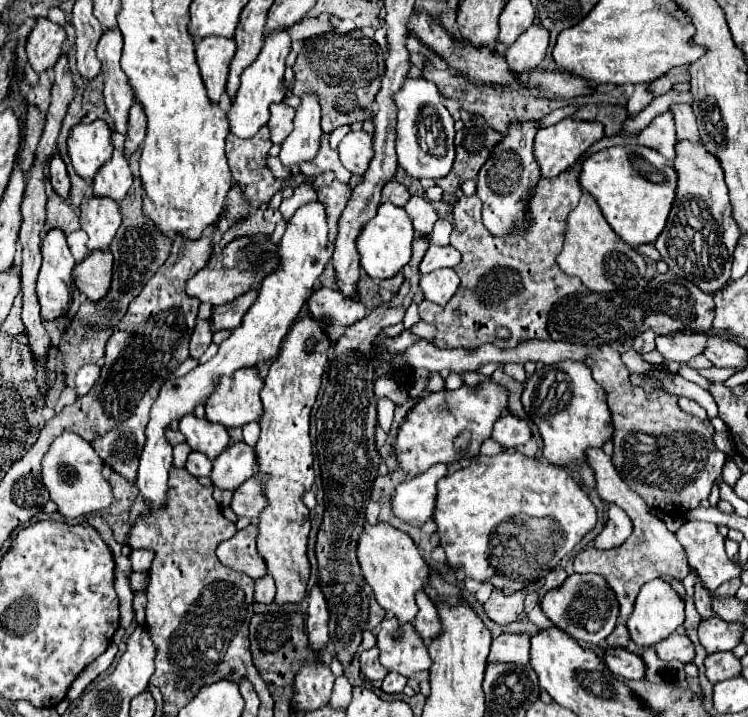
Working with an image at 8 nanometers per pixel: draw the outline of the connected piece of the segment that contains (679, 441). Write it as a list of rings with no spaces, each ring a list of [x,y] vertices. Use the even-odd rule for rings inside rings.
[[[609,345],[599,347],[591,351],[591,357],[587,357],[585,365],[589,365],[593,379],[607,391],[607,403],[613,413],[615,421],[615,437],[613,437],[613,465],[619,471],[621,479],[643,497],[643,501],[657,511],[677,513],[677,511],[689,511],[699,507],[703,499],[709,497],[715,479],[721,475],[723,465],[727,461],[727,455],[719,451],[713,443],[713,425],[711,421],[701,421],[689,413],[685,413],[677,401],[677,395],[665,393],[665,391],[653,391],[645,393],[641,387],[633,387],[629,383],[629,369],[621,361],[619,353],[611,349]]]

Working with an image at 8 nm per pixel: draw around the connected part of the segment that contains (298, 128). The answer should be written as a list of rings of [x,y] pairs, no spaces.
[[[313,93],[301,97],[301,107],[297,107],[295,129],[281,143],[279,159],[285,167],[293,169],[301,163],[311,163],[321,149],[321,113],[319,101]]]

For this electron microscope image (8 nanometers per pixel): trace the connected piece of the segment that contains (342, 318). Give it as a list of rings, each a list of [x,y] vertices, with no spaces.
[[[319,287],[311,293],[309,301],[309,311],[317,321],[327,321],[331,327],[349,327],[357,321],[361,321],[367,315],[365,305],[343,297],[339,291],[327,289],[327,287]]]

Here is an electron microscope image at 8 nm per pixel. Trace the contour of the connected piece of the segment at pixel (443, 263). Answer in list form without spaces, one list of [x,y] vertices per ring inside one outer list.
[[[429,245],[419,269],[421,273],[429,273],[433,269],[441,269],[441,267],[455,267],[461,261],[461,253],[453,247],[453,245]]]

